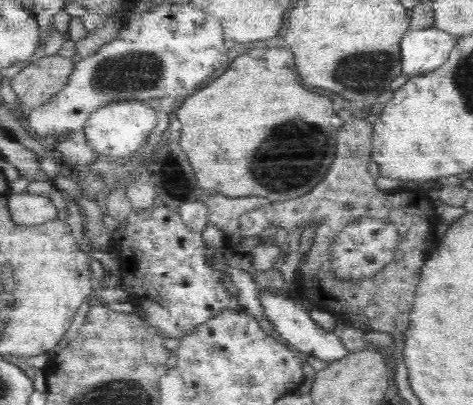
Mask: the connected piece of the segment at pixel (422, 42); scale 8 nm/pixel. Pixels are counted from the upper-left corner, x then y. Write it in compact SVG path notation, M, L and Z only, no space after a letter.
M435 27L409 29L400 42L402 72L412 77L440 68L456 44L457 38Z

